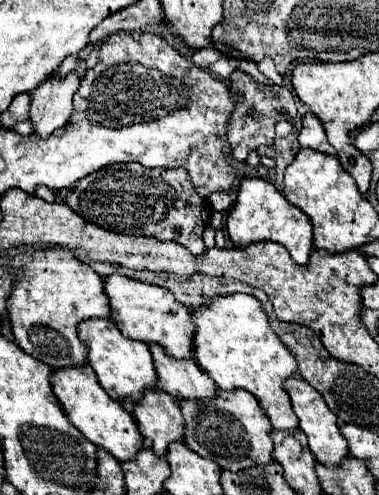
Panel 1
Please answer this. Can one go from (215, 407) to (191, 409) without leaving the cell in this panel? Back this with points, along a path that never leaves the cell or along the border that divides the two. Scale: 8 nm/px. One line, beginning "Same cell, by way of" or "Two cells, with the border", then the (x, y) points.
Same cell, by way of (203, 411)

